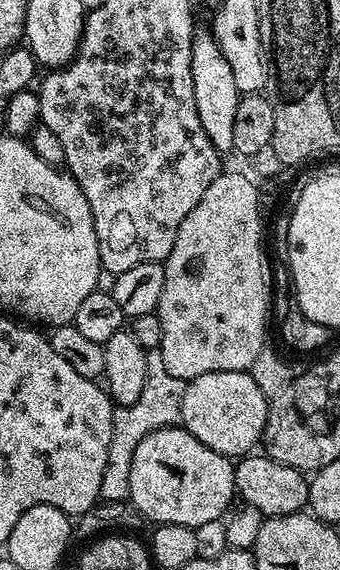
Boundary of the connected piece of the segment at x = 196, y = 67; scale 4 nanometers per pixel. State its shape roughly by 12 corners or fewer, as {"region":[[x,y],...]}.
{"region":[[216,33],[192,34],[198,122],[217,152],[234,149],[242,93]]}

